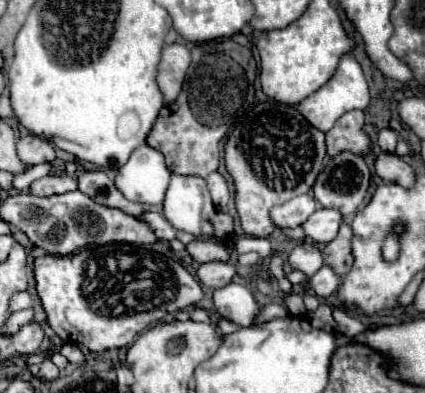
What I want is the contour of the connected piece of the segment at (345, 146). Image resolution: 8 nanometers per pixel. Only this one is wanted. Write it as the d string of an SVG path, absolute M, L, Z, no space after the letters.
M352 110L338 118L334 128L326 132L328 156L334 158L342 152L352 152L356 156L366 156L372 152L372 140L364 130L364 112Z

